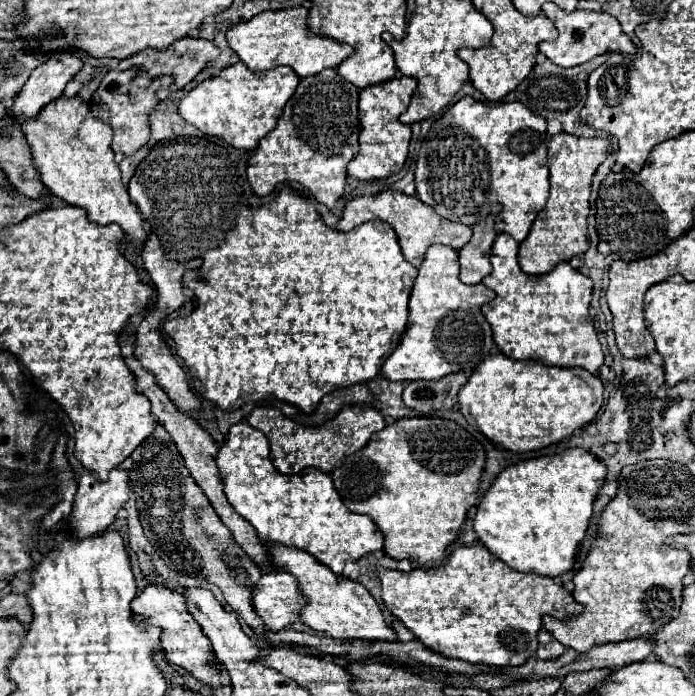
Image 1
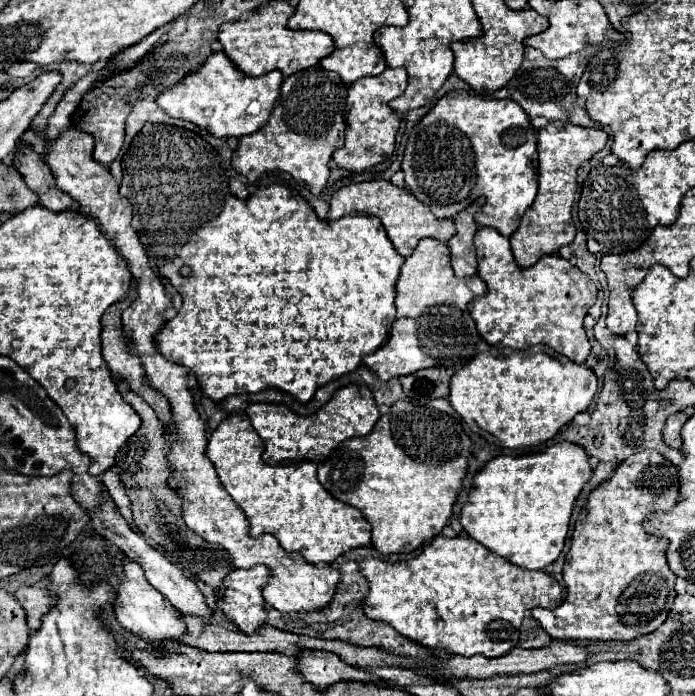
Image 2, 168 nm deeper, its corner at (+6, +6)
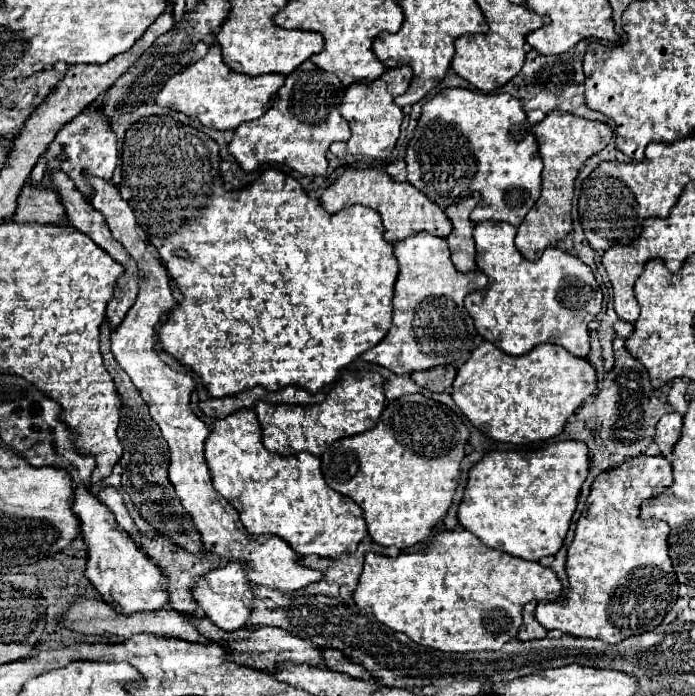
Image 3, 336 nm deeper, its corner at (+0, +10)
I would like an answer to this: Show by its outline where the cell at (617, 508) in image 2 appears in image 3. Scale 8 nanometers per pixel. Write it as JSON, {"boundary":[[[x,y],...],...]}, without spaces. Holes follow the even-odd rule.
{"boundary":[[[638,456],[626,460],[614,470],[602,472],[594,482],[586,508],[576,524],[574,542],[568,548],[566,572],[568,572],[568,592],[556,602],[538,602],[534,618],[546,630],[562,630],[564,634],[598,638],[610,644],[618,644],[624,638],[654,630],[662,618],[670,612],[678,600],[678,580],[674,576],[672,560],[668,556],[668,534],[670,528],[658,520],[642,520],[640,504],[648,498],[662,494],[672,486],[672,464],[664,456]]]}

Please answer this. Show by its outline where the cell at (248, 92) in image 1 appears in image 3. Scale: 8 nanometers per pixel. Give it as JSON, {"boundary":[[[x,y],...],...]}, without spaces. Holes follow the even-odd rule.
{"boundary":[[[220,44],[210,46],[210,52],[184,68],[182,72],[174,74],[160,94],[156,96],[158,106],[166,106],[172,110],[180,110],[196,120],[200,120],[204,126],[214,130],[236,130],[240,124],[254,120],[266,112],[266,108],[272,104],[278,88],[284,84],[282,74],[262,74],[262,76],[246,76],[230,70],[222,60]]]}

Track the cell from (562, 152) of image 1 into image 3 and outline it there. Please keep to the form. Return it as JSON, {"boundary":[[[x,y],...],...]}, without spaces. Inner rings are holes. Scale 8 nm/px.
{"boundary":[[[562,110],[546,114],[546,118],[540,124],[532,126],[532,132],[540,146],[544,170],[542,170],[542,194],[526,214],[524,222],[518,226],[516,234],[516,248],[526,260],[538,260],[538,256],[546,248],[554,246],[558,240],[564,240],[572,232],[570,208],[578,170],[584,166],[586,158],[606,148],[606,144],[612,138],[612,128],[606,122],[590,122],[586,118],[578,118]]]}

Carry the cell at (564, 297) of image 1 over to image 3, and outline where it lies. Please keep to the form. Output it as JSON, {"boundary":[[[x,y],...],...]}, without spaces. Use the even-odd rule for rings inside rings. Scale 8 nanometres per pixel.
{"boundary":[[[478,222],[474,226],[476,264],[478,270],[482,270],[490,280],[484,290],[472,292],[470,296],[466,296],[464,302],[466,310],[474,318],[478,334],[512,356],[522,356],[542,342],[554,342],[570,350],[574,356],[586,358],[590,352],[588,322],[594,320],[596,314],[602,310],[602,292],[594,278],[594,272],[580,258],[558,248],[546,248],[540,260],[530,262],[514,246],[514,236],[516,228],[506,222]]]}

